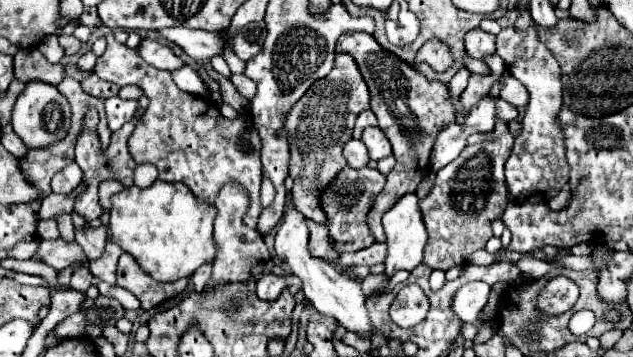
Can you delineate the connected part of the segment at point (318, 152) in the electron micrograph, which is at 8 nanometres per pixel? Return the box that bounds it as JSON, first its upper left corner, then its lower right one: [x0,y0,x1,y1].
[285,53,369,225]

